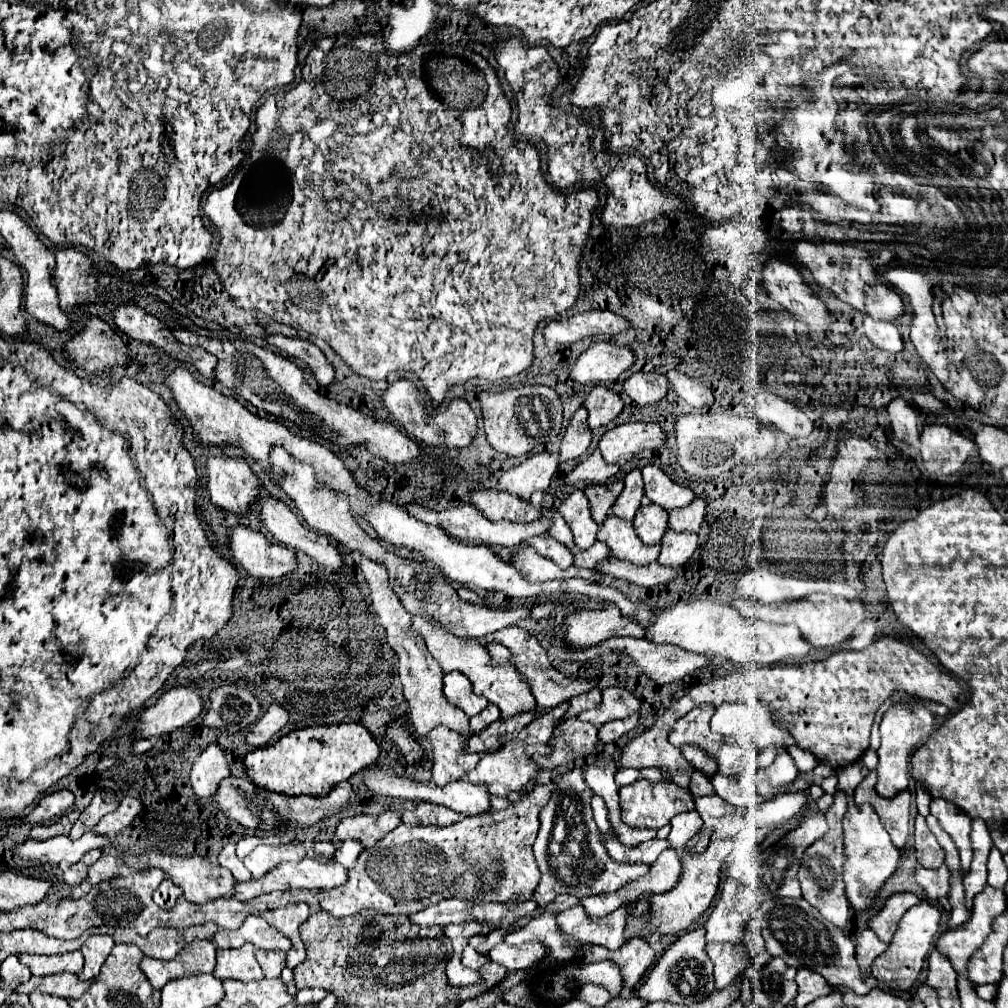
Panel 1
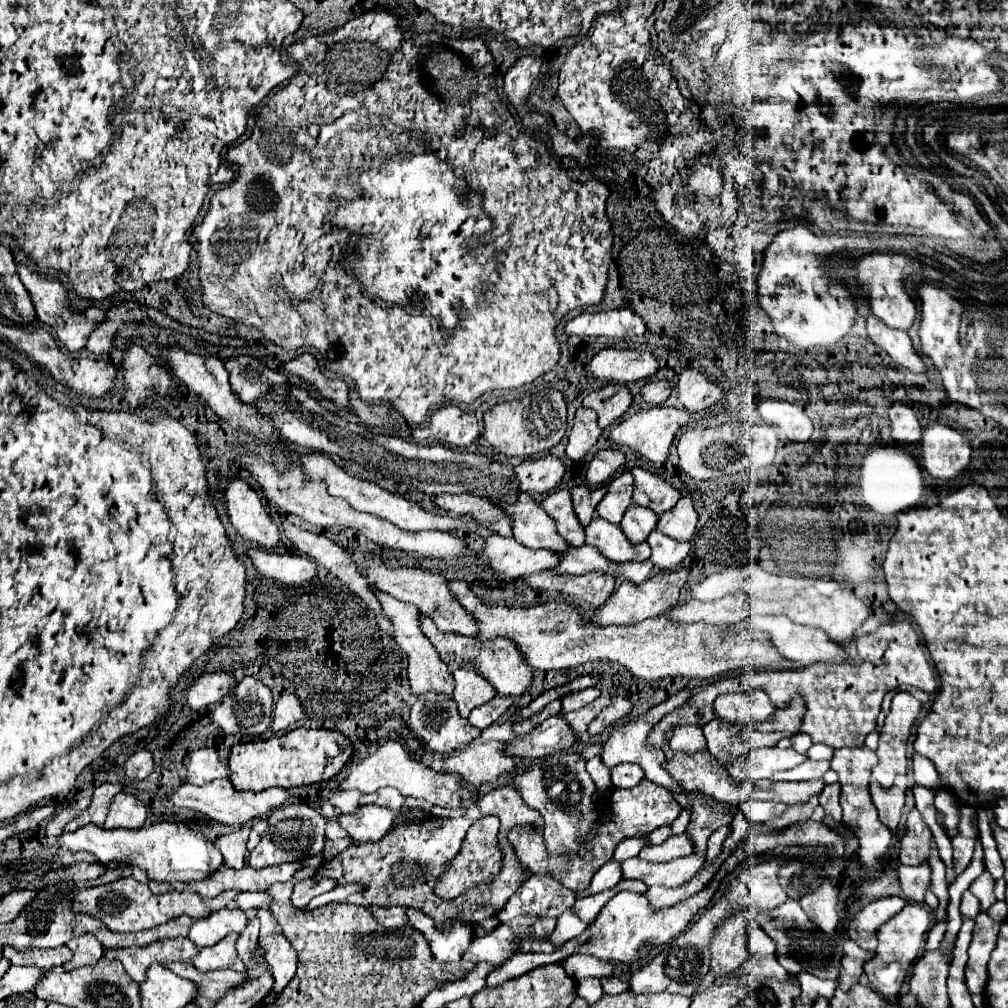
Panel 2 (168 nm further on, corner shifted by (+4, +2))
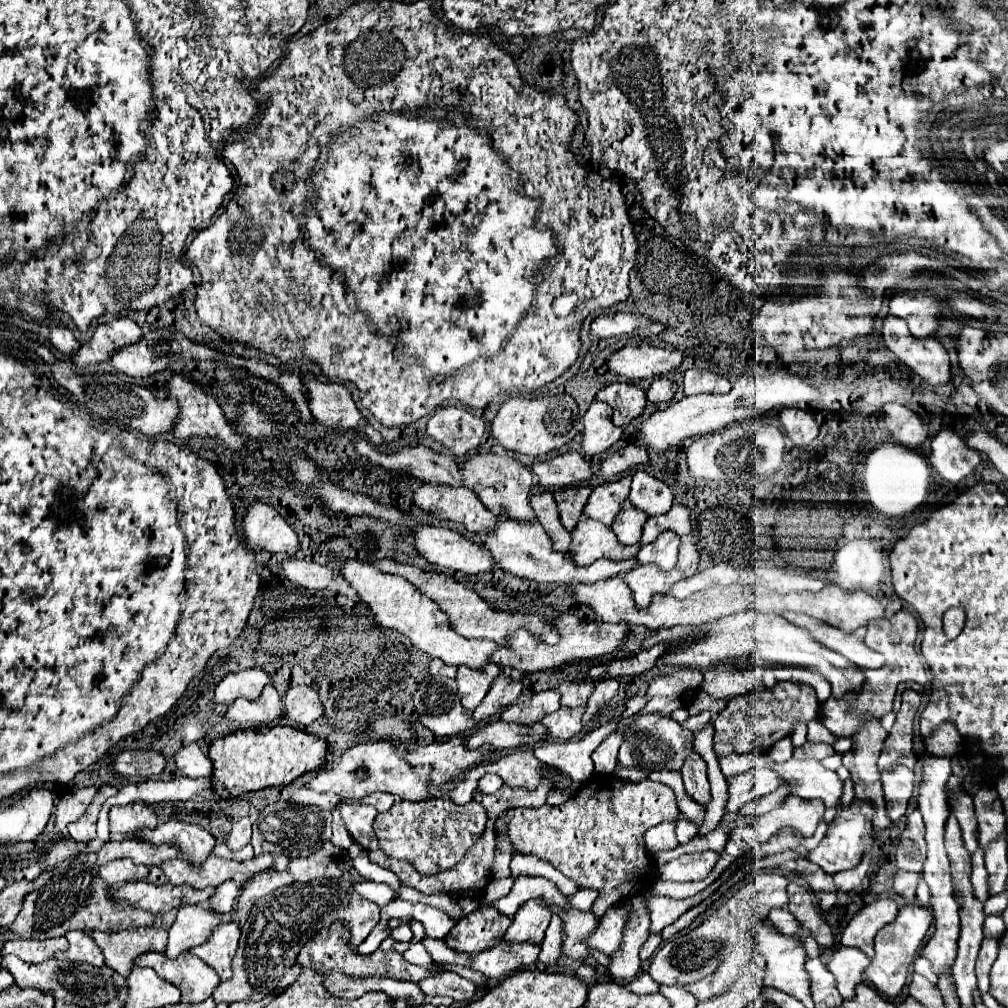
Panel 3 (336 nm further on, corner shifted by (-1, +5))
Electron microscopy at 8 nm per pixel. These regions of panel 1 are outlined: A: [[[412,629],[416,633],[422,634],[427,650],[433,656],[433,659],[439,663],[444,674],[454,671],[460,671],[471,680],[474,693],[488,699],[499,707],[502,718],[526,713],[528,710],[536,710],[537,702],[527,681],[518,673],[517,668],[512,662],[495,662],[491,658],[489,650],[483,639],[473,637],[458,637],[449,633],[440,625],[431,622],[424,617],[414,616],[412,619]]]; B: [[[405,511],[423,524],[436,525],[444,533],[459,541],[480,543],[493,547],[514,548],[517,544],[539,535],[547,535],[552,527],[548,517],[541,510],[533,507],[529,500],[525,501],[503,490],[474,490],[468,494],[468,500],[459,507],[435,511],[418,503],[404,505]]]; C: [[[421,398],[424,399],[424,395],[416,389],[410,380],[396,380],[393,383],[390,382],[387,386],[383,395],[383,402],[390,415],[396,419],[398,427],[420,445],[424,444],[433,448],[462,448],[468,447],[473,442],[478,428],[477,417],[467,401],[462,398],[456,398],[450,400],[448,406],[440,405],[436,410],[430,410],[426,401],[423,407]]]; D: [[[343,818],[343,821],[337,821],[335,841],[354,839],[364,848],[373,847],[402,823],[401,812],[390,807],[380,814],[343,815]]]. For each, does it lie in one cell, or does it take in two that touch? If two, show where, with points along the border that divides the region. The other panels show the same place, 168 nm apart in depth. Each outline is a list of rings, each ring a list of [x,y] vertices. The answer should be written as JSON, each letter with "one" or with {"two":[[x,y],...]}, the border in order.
{"A":"one","B":{"two":[[467,501],[484,517],[493,521],[505,519],[528,522],[543,515]]},"C":"one","D":"one"}

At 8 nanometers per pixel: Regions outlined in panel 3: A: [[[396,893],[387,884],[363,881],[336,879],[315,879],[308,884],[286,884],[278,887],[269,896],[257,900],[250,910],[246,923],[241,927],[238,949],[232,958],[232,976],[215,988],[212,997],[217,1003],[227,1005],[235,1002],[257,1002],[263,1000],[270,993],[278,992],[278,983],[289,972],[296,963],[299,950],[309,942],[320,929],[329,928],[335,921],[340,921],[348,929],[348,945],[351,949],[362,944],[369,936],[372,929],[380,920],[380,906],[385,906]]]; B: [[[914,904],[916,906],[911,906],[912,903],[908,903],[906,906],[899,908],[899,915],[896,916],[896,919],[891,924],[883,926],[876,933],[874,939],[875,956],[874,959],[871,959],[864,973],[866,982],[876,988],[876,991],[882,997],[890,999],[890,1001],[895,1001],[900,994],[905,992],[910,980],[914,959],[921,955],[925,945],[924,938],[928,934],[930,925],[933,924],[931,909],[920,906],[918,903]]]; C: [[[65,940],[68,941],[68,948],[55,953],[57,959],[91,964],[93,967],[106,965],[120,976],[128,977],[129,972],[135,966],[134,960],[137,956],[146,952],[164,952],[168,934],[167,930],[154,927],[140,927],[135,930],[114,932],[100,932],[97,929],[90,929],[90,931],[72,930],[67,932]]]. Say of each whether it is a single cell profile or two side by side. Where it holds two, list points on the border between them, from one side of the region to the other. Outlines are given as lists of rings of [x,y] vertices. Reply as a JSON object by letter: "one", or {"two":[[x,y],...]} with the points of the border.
{"A":{"two":[[356,881],[352,886],[363,897],[373,901],[378,907]]},"B":"one","C":{"two":[[87,931],[86,933],[99,947],[105,964]]}}

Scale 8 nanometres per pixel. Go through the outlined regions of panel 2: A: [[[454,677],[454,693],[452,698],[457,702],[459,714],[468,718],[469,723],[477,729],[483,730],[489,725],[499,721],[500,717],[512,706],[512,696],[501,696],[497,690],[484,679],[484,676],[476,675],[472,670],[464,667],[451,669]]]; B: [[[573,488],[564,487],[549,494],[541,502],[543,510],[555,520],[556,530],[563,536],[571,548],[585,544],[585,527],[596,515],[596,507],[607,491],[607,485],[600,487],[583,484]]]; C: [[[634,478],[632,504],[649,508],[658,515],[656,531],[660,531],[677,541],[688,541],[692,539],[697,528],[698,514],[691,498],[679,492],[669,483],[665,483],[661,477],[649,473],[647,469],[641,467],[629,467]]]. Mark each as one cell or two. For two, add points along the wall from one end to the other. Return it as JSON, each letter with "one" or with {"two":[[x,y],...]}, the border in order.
{"A":{"two":[[498,694],[489,701],[477,706],[468,715],[468,718]]},"B":{"two":[[569,489],[575,516],[584,527]]},"C":{"two":[[683,493],[672,508],[658,516]]}}

